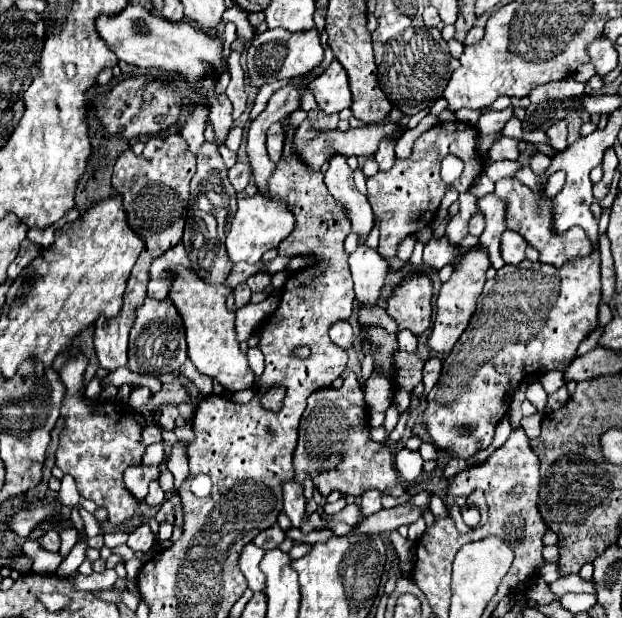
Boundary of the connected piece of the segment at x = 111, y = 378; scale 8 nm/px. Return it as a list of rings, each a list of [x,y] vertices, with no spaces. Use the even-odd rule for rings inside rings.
[[[121,367],[111,372],[105,378],[102,378],[101,381],[104,386],[108,384],[113,384],[117,387],[120,387],[122,384],[125,383],[129,385],[142,385],[142,383],[140,383],[140,381],[142,381],[142,377],[144,377],[144,375],[132,373],[128,368]]]

